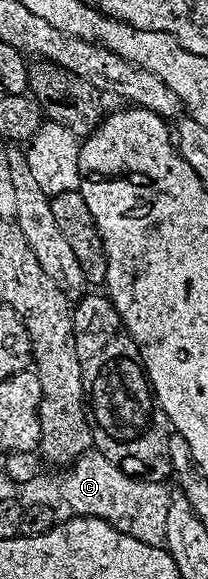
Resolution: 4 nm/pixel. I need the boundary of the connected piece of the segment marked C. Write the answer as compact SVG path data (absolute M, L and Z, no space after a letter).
M91 450L65 471L62 500L79 516L95 516L116 530L126 532L140 542L161 545L165 541L165 511L158 505L163 485L150 478L130 476L120 464L113 464L97 450Z

